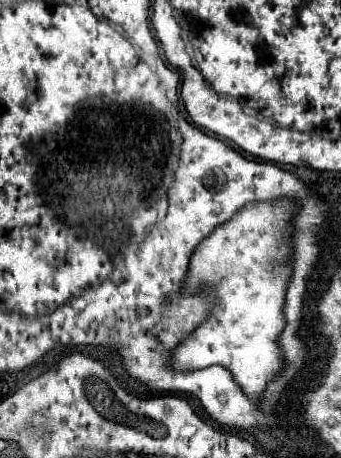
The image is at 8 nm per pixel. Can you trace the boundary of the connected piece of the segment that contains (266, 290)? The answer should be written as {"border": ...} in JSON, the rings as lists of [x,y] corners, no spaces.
{"border":[[[280,199],[276,203],[254,203],[246,209],[240,209],[238,215],[232,217],[226,225],[220,225],[202,245],[194,251],[194,257],[190,259],[190,271],[186,287],[188,291],[202,289],[206,285],[212,285],[216,291],[216,305],[214,311],[186,341],[178,345],[172,353],[172,367],[178,371],[190,371],[190,369],[202,369],[210,365],[222,365],[226,367],[236,383],[252,397],[254,401],[262,395],[266,383],[274,379],[282,369],[282,355],[276,345],[278,335],[284,329],[284,293],[286,283],[290,277],[290,229],[288,221],[294,213],[294,203],[290,199]]]}

